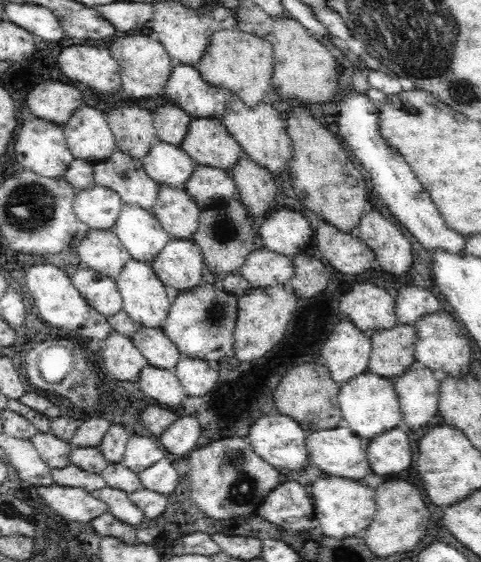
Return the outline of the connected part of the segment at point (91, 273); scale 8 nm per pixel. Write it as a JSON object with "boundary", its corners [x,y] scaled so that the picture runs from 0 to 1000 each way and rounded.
{"boundary":[[[168,470],[148,500],[187,548],[202,552],[212,562],[233,562],[256,552],[256,534],[243,502],[227,489]]]}

